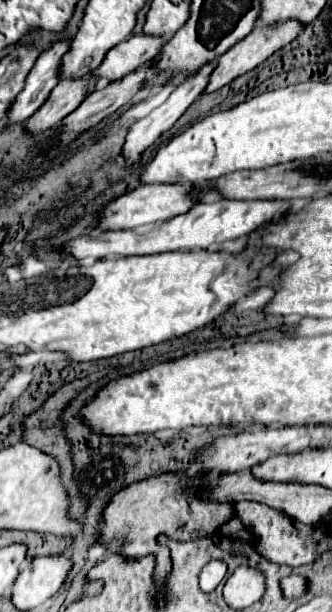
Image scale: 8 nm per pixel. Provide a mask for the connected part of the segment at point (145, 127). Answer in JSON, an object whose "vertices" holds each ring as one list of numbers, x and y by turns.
{"vertices":[[209,63,207,67,201,67,201,69,199,69,195,75,191,75,185,83,181,83,181,85,169,95,169,99,167,99,163,105,155,107,147,117,143,117,141,121,133,123,133,127,131,127,129,133,127,133,127,141,125,141,125,145,123,145,123,161,125,161,125,167,133,167,133,165,137,165,137,163,141,161,143,151,149,149,149,147,161,137,161,133,169,131,169,129,173,127,173,123,185,113,185,109,187,109,193,101,199,99,199,95,201,95,203,89,207,87,207,81,209,81,209,75,211,75,213,67,215,67,213,63]]}

